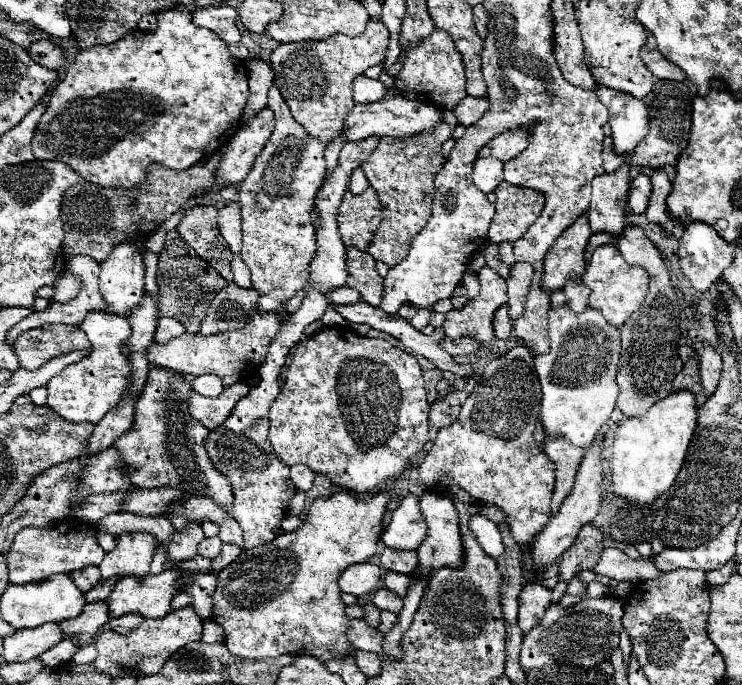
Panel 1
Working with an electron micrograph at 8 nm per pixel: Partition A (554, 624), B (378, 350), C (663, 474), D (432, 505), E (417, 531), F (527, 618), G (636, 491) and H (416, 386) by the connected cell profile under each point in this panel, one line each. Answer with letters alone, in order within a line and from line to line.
A
B H
C G
D
E
F

